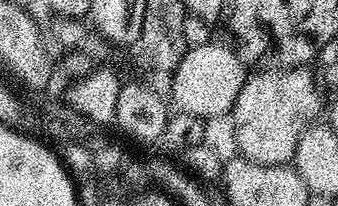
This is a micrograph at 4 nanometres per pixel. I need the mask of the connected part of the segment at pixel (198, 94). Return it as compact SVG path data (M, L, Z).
M210 44L188 48L171 73L173 83L170 84L169 90L173 93L172 105L182 114L194 114L206 120L217 118L220 114L228 115L243 88L246 77L247 68L237 59L237 53L228 46Z

